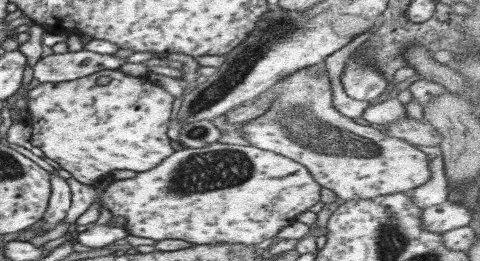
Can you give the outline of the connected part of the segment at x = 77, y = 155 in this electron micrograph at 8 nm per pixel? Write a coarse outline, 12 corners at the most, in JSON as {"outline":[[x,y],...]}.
{"outline":[[102,69],[24,97],[31,145],[93,186],[156,167],[173,98]]}

